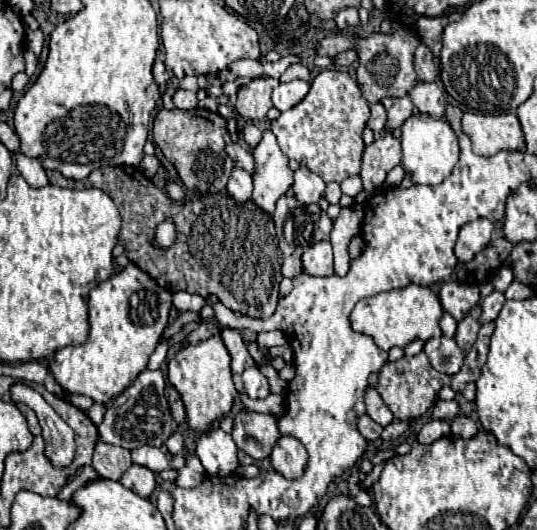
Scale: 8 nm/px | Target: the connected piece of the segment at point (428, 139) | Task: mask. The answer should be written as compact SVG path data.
M418 113L408 117L400 127L400 141L402 141L402 165L406 173L412 177L414 183L420 185L438 185L450 171L454 169L460 147L458 137L452 129L452 125L446 119L436 119L428 113Z

